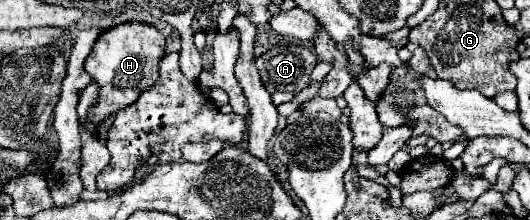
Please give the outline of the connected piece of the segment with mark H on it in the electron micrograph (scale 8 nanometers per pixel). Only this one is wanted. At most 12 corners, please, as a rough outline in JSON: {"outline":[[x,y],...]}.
{"outline":[[144,23],[104,31],[84,69],[98,99],[82,127],[130,107],[158,79],[164,35]]}

